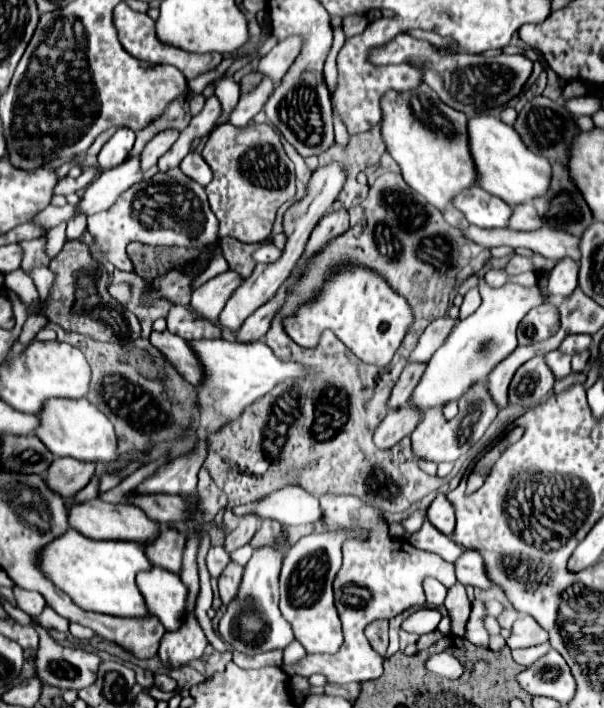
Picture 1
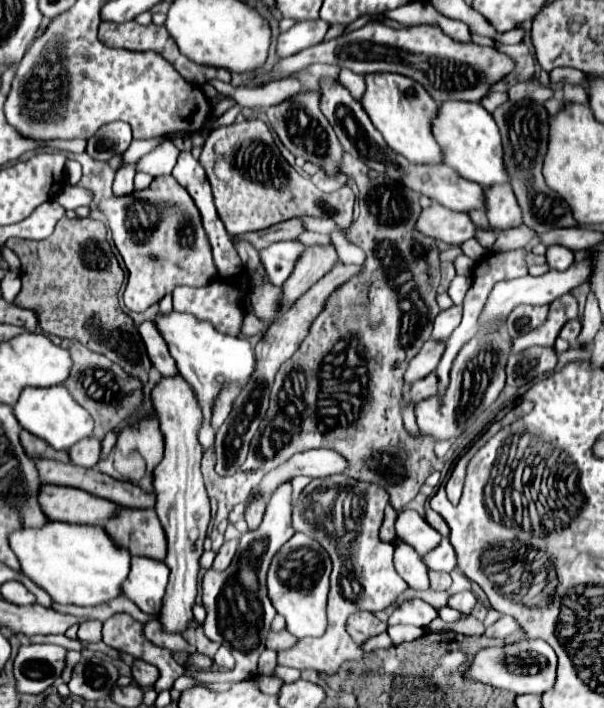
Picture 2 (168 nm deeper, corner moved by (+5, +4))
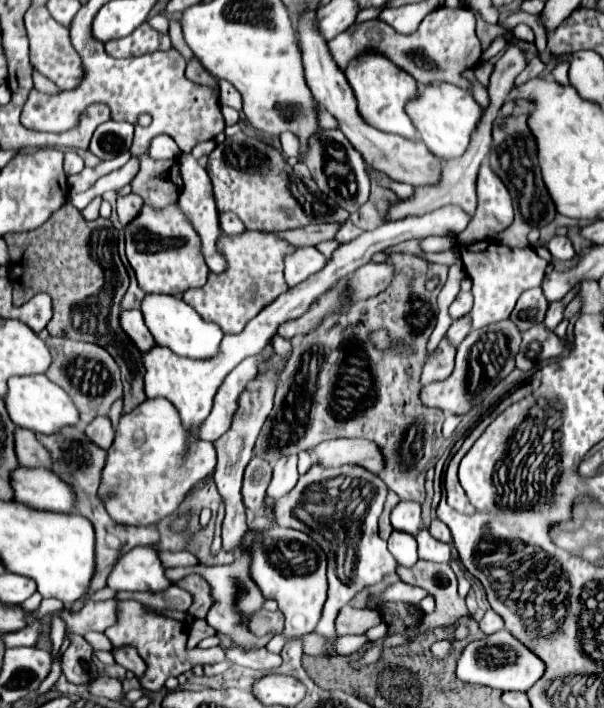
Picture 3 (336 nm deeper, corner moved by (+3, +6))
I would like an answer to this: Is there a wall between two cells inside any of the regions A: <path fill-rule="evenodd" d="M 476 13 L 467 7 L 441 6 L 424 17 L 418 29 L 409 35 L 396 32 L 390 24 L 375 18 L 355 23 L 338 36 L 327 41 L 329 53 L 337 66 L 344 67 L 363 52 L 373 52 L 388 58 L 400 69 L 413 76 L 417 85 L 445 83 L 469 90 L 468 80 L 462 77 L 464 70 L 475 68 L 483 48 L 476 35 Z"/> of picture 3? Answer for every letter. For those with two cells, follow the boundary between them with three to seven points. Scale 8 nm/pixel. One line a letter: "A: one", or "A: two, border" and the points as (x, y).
A: one

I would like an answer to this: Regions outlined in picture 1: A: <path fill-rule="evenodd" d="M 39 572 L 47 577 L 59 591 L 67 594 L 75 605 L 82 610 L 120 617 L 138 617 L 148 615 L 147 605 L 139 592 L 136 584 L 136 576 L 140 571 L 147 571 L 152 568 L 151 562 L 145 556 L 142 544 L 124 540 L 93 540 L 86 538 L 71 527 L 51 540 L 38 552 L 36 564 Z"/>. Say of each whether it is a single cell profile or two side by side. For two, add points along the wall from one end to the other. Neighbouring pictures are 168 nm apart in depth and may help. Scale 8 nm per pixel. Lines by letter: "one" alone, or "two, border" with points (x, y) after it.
A: one

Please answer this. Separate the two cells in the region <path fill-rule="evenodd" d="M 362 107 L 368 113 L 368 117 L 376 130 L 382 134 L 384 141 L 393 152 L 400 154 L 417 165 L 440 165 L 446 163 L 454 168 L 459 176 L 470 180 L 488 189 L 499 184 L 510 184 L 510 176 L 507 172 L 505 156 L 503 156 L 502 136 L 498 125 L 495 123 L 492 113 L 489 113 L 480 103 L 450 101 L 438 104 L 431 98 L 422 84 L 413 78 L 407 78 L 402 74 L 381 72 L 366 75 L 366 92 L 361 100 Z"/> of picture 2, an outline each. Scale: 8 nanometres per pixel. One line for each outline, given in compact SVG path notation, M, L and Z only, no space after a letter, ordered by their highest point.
M391 72L367 74L366 92L361 103L370 121L393 152L417 165L444 163L444 151L432 133L440 106L422 84L402 74Z
M450 101L439 106L440 109L433 123L432 133L444 151L444 163L450 168L454 168L459 176L479 184L483 189L499 184L510 184L510 176L507 172L506 163L504 163L502 136L492 113L487 112L482 104L474 102Z

